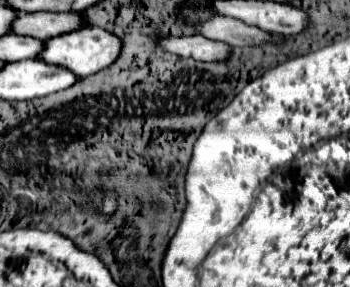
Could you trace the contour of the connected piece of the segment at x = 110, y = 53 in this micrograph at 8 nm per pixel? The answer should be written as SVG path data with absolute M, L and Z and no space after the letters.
M83 28L83 30L75 30L73 34L61 34L57 38L47 40L41 60L55 62L57 66L65 66L65 68L73 70L77 76L85 78L89 74L97 74L105 66L111 66L119 58L121 46L123 46L123 42L115 34L111 34L103 28Z

